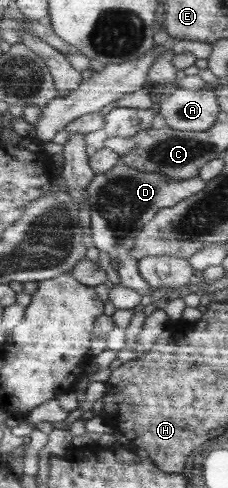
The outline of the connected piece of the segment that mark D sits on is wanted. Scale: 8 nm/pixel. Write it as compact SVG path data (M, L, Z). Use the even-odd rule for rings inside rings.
M127 163L116 164L109 171L94 177L87 190L91 209L92 242L99 251L109 254L111 260L121 260L121 265L117 270L119 285L131 288L141 295L153 292L152 286L149 286L139 275L137 261L128 256L135 243L136 233L143 228L145 223L155 217L158 210L174 207L181 200L204 190L206 184L207 182L198 176L187 179L169 179L161 173L141 171Z

